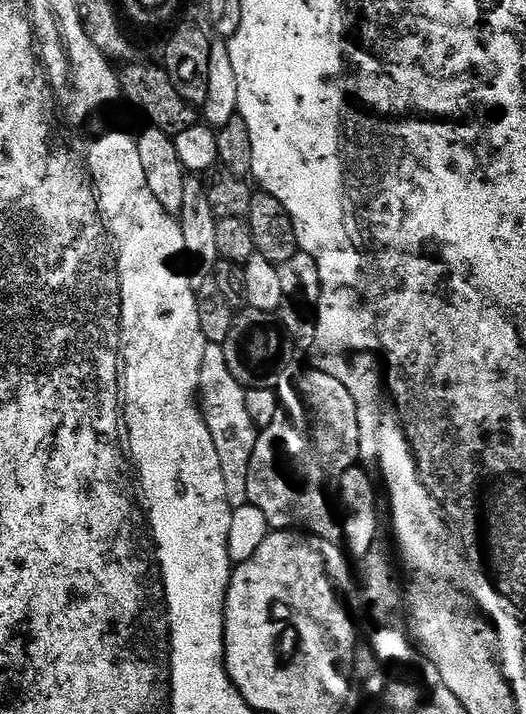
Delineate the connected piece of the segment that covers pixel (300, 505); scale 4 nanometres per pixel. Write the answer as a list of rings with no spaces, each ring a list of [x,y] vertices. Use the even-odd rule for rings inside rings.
[[[319,367],[283,368],[279,369],[274,383],[279,410],[274,412],[269,424],[263,425],[255,433],[244,470],[242,489],[248,495],[247,503],[253,504],[263,514],[269,529],[295,530],[315,538],[321,545],[339,545],[344,539],[344,526],[334,507],[334,489],[339,485],[344,471],[360,460],[356,403],[350,390],[346,390],[338,378],[321,372]]]

